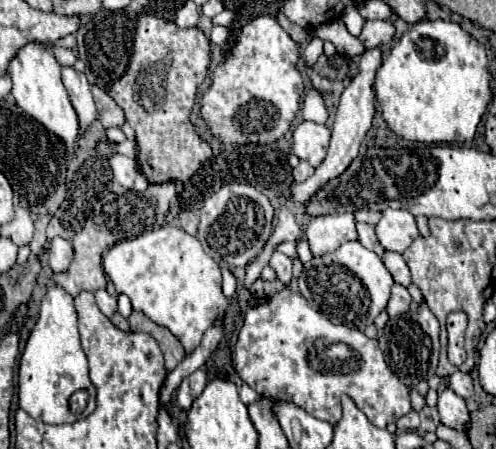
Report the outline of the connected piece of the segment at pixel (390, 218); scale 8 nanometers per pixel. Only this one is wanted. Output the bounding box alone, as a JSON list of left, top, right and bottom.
[375,208,419,254]

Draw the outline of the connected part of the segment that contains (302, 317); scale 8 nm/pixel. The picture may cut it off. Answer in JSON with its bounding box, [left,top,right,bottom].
[235,288,411,428]

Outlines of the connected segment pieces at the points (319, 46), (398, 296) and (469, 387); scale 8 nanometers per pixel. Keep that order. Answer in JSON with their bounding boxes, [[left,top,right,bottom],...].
[[305,38,323,68],[387,284,411,318],[449,372,473,398]]

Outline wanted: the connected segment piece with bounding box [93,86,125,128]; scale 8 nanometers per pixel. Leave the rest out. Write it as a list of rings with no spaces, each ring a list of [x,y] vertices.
[[[93,86],[93,96],[95,96],[95,104],[97,104],[103,126],[105,128],[121,128],[125,122],[125,116],[123,116],[123,110],[115,104],[115,100],[97,86]]]

